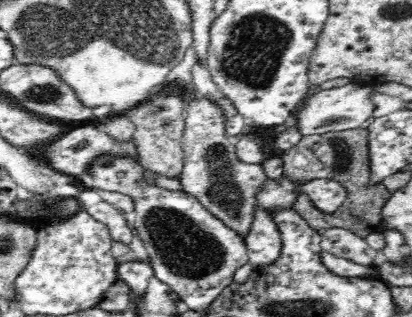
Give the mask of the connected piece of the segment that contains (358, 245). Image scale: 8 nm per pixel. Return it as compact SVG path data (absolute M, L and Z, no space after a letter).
M340 228L327 229L321 235L321 249L364 266L373 266L377 254L365 238Z

